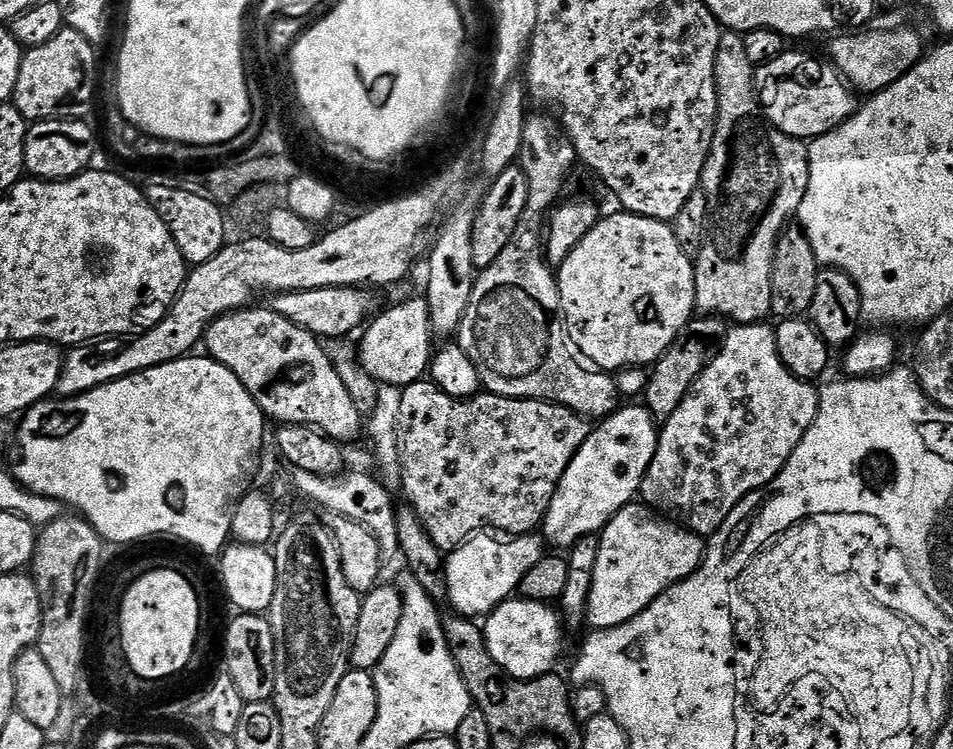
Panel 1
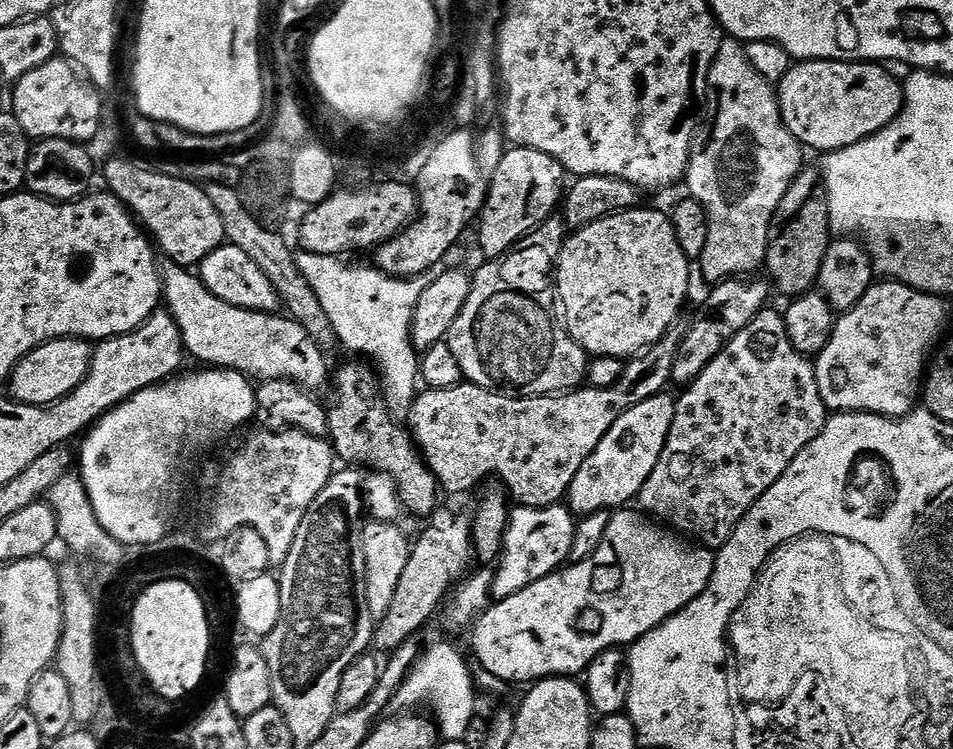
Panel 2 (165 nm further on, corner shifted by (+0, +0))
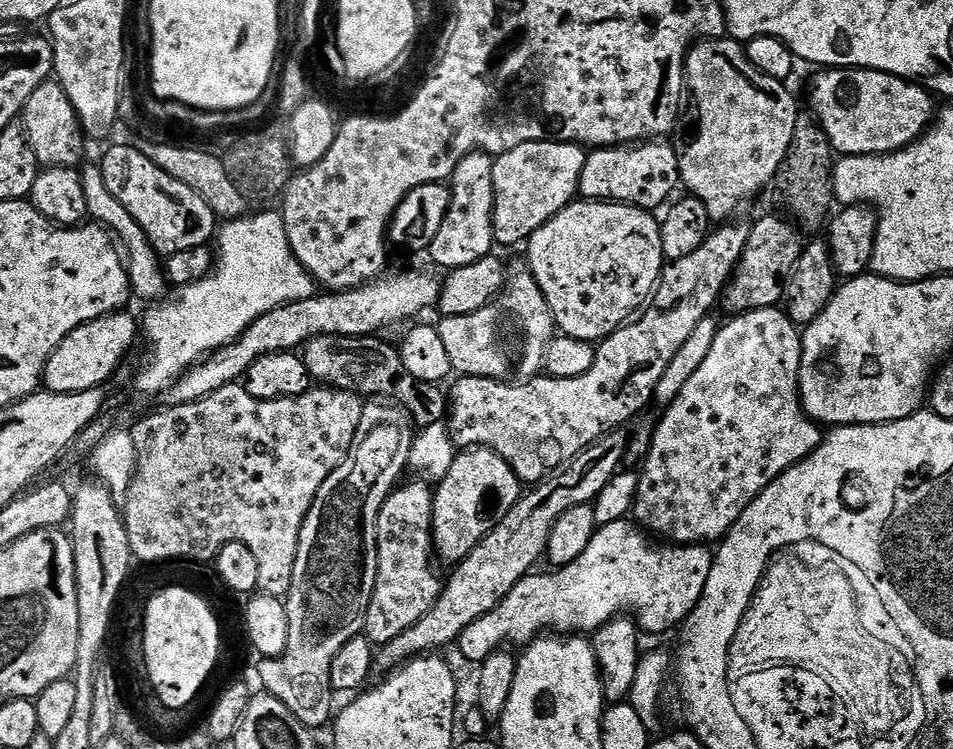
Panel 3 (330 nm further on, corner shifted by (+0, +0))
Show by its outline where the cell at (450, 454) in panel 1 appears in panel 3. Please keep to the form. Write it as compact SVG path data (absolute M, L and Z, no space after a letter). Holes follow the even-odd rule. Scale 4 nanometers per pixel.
M724 222L713 227L706 242L702 242L702 246L698 246L694 254L673 260L665 267L660 274L660 283L651 297L651 307L595 345L594 366L586 370L586 374L578 374L578 378L554 378L541 374L527 382L460 376L452 392L450 388L450 407L446 417L448 433L457 449L477 446L493 448L498 454L502 454L502 458L506 458L506 462L510 462L514 474L521 482L535 486L559 472L576 456L581 456L591 444L596 444L609 432L624 426L631 416L638 415L648 403L653 403L658 382L662 382L666 370L670 370L674 354L678 354L678 350L686 346L698 322L709 319L711 312L708 311L715 304L717 307L742 258L748 241L749 225L736 223Z

